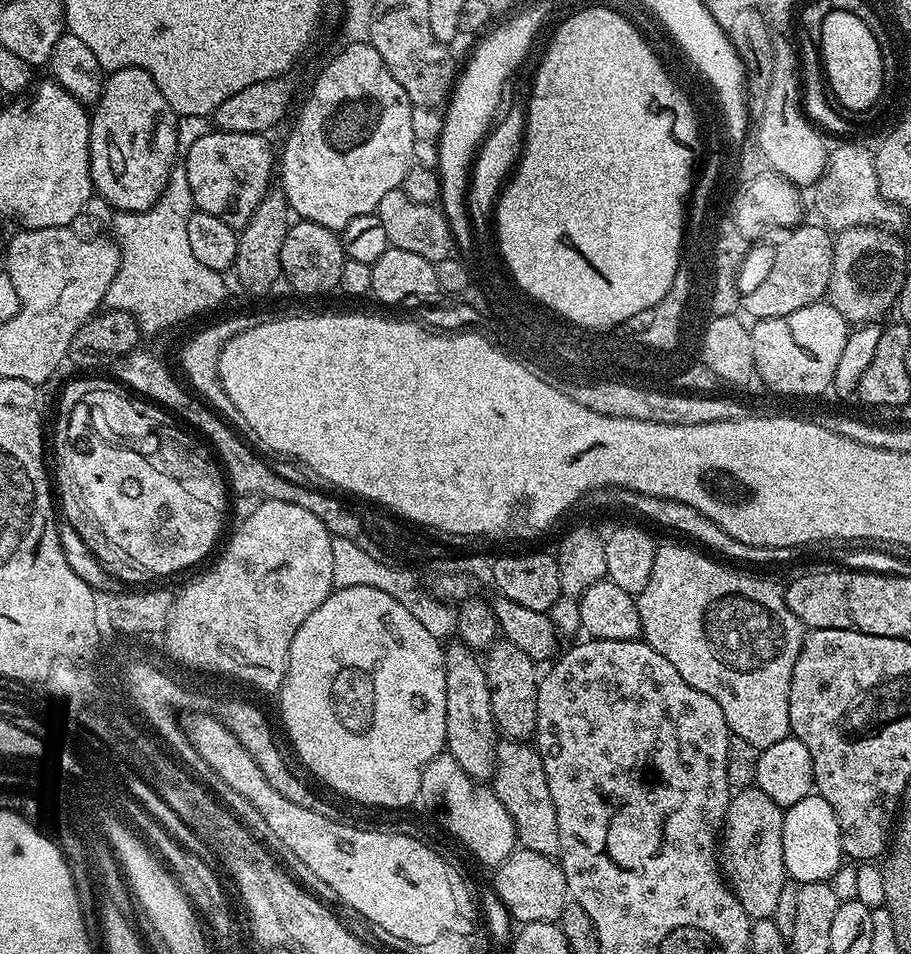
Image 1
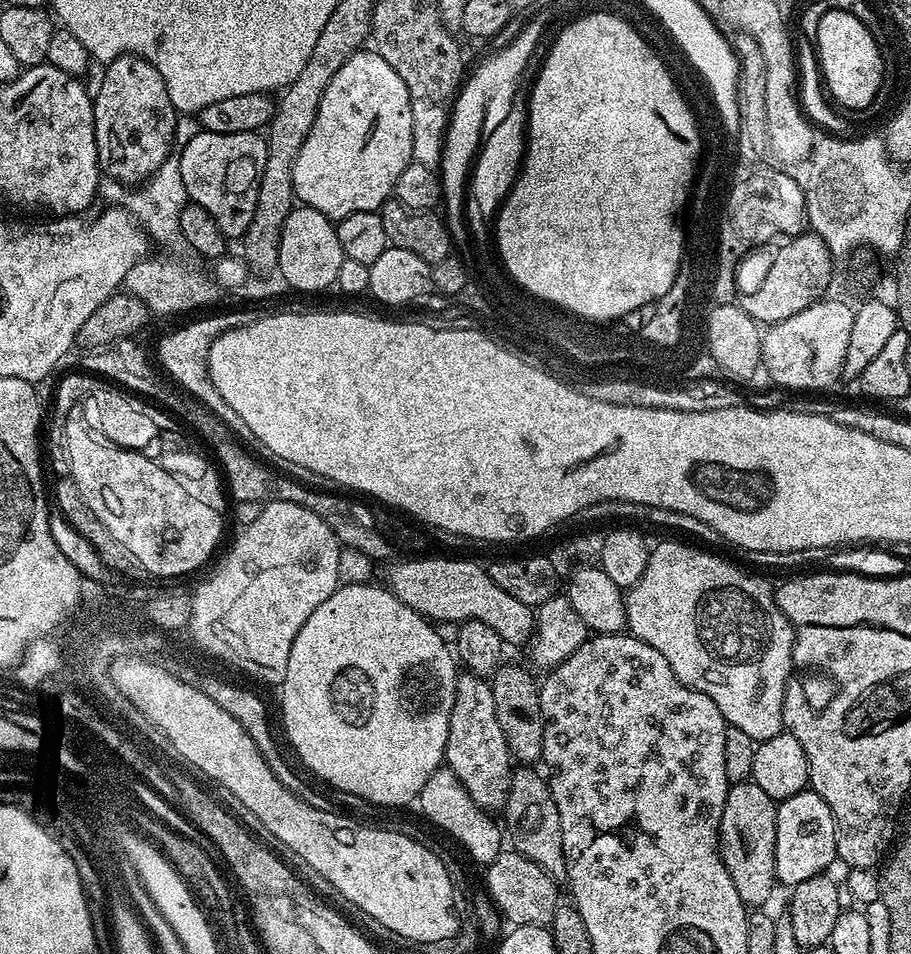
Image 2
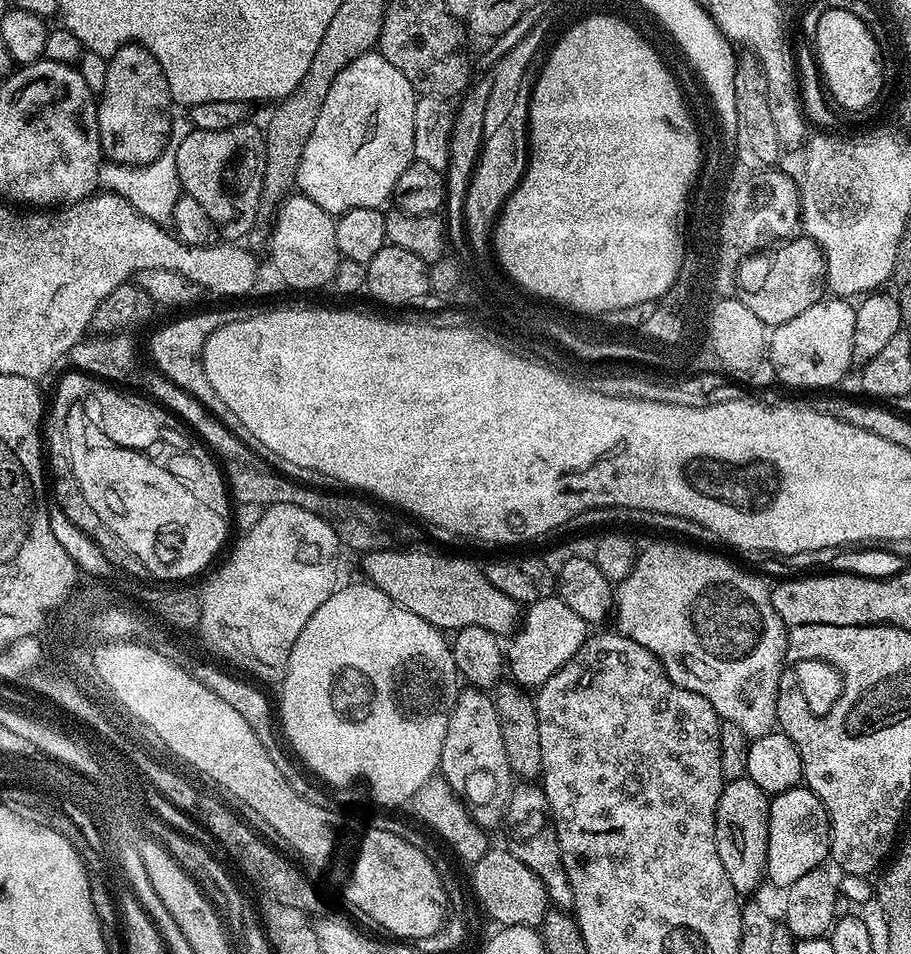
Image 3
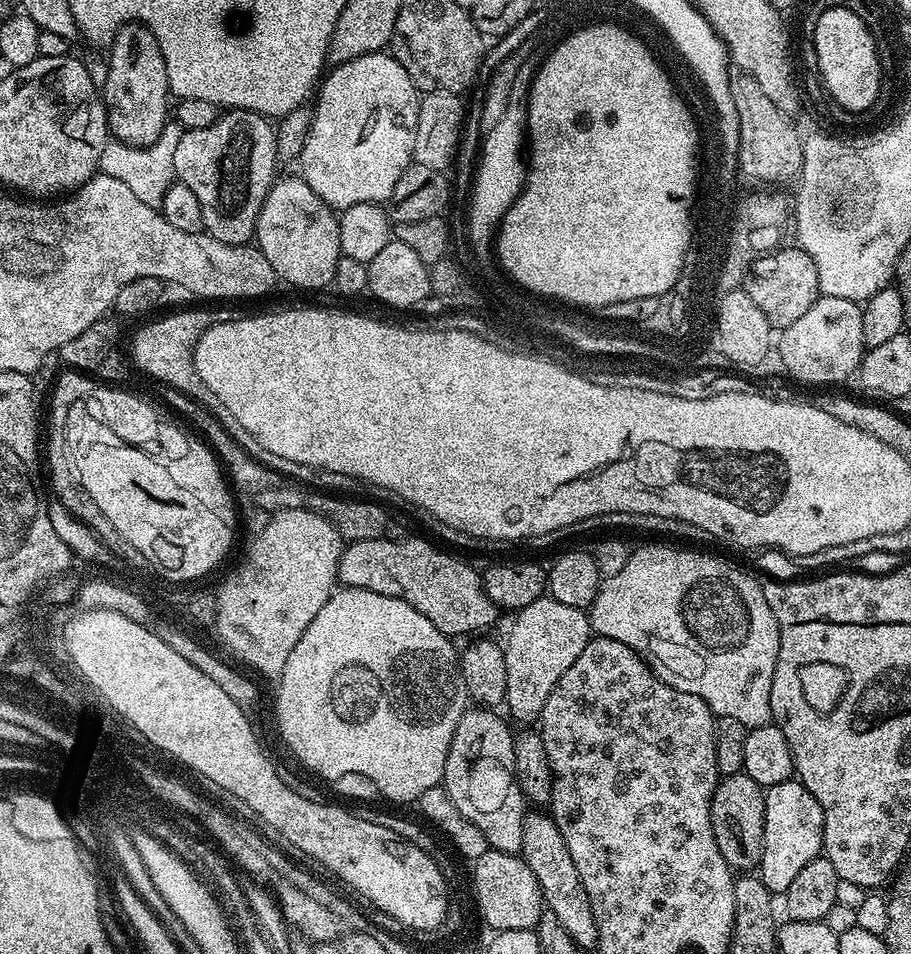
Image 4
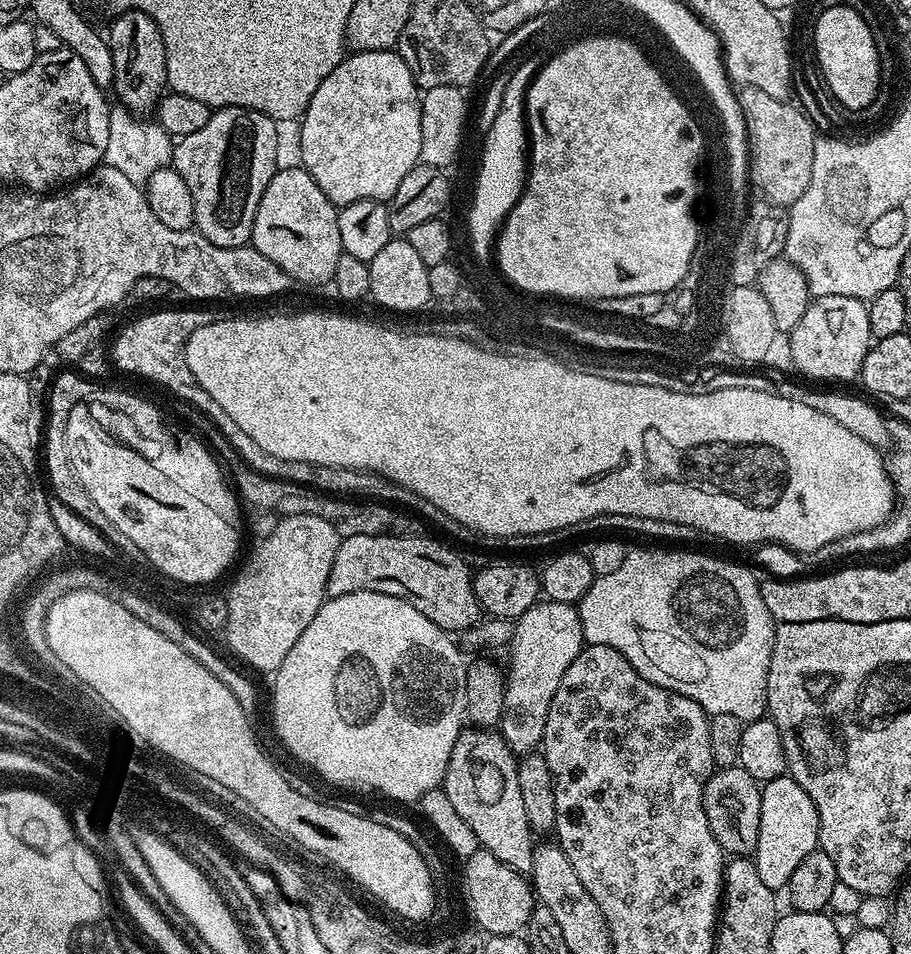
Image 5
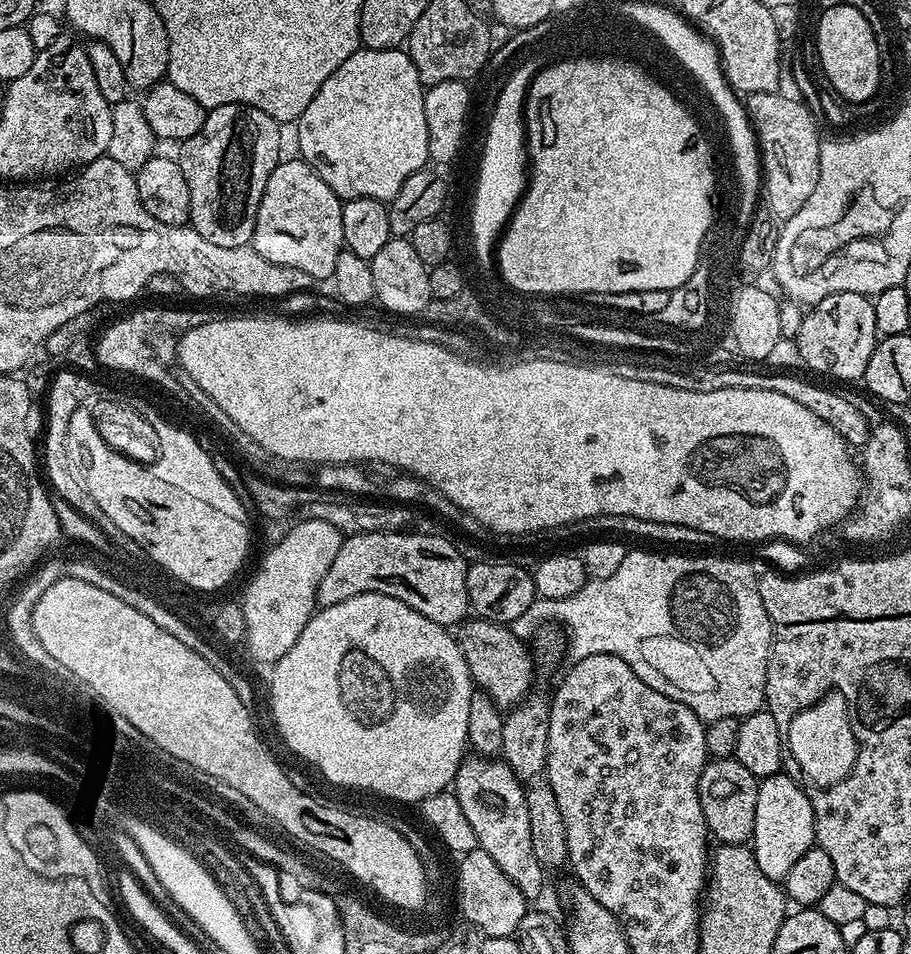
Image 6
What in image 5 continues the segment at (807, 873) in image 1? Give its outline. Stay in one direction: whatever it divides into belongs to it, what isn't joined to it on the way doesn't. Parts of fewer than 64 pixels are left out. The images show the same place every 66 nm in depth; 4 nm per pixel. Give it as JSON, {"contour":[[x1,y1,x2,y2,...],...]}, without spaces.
{"contour":[[787,774,767,781,761,787,762,818,758,826,758,846,754,863,766,886,774,890,787,889,790,874,798,870,806,854,817,851,820,842,818,810,806,790,793,776]]}

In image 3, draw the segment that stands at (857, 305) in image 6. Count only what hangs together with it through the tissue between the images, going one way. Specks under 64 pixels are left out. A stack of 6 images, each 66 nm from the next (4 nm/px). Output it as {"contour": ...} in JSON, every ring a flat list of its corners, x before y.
{"contour":[[825,298,810,306,810,310,802,310,798,318,790,318,790,322,775,325,770,332,770,360,772,356,777,378,792,388,834,387,847,374,848,367,853,367,854,364,852,351,854,350,855,317,855,307,847,299]]}

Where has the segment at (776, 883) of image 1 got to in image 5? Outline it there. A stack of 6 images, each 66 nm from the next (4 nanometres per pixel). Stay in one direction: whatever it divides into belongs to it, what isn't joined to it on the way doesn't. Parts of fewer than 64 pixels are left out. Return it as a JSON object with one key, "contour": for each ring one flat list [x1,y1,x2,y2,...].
{"contour":[[735,766,713,771,709,776,702,806,706,810,706,822,710,822,710,830,718,842,718,846,729,857,748,858,758,846,758,826,762,818,761,781,750,778,746,770]]}

